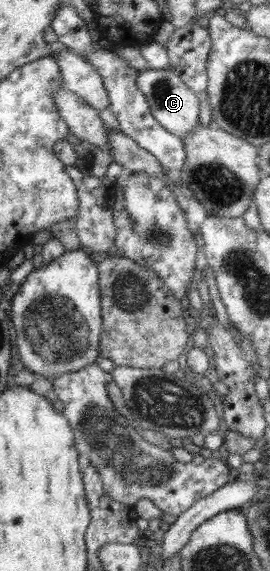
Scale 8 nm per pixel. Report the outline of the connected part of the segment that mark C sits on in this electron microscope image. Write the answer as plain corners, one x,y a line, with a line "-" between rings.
148,69
137,76
140,90
149,99
153,115
166,127
166,130
176,134
180,139
186,140
200,122
200,97
182,81
173,71

